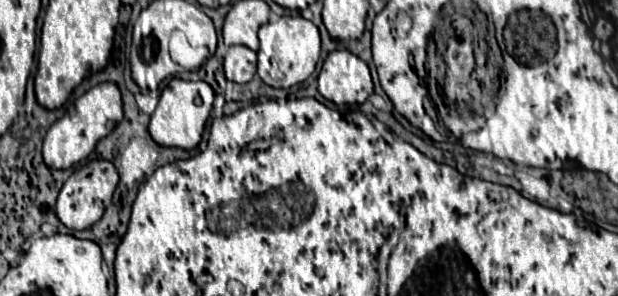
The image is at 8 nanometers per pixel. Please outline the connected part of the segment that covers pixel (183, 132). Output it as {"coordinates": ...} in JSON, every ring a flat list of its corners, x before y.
{"coordinates":[[172,79,168,87,162,91,158,107,150,119,150,135,158,145,164,147,182,147,182,149,194,149,204,133,206,121,210,117,214,101,214,91,204,81,184,81,184,79]]}

